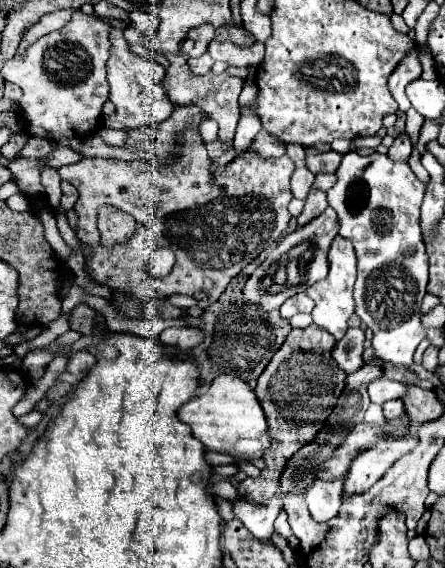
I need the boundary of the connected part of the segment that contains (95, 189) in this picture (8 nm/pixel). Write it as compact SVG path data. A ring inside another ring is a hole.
M188 131L182 137L184 145L176 149L176 167L170 167L164 175L144 161L128 163L100 157L84 157L74 165L60 167L58 173L62 181L72 183L80 193L74 205L78 215L76 237L90 249L86 267L96 283L136 297L142 295L144 287L150 287L156 297L170 297L174 293L192 295L206 309L288 227L294 161L288 155L260 157L260 153L248 149L228 165L208 167L208 155L198 131ZM100 205L114 205L136 219L134 235L126 243L112 247L100 243L96 227ZM158 247L170 247L176 253L176 265L170 275L150 281L148 259Z

